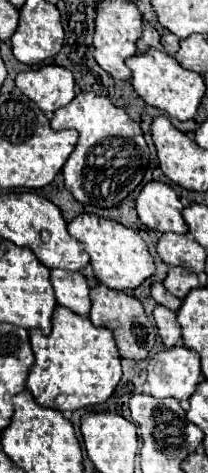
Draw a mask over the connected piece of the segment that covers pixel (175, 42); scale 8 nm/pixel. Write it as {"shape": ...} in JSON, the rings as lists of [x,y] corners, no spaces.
{"shape":[[[165,32],[161,36],[161,44],[163,44],[163,50],[169,52],[171,56],[175,56],[177,50],[179,50],[179,38],[175,34],[171,34],[171,32]]]}

